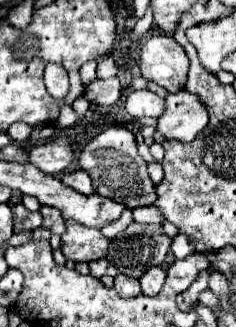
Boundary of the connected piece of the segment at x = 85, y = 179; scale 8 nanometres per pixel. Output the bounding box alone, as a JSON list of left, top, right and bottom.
[62,169,92,195]

